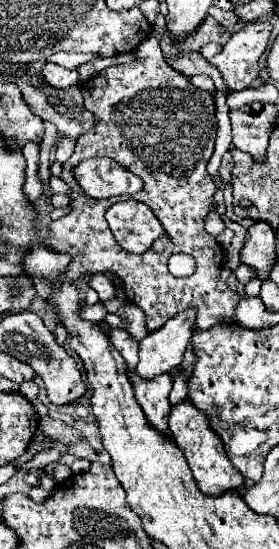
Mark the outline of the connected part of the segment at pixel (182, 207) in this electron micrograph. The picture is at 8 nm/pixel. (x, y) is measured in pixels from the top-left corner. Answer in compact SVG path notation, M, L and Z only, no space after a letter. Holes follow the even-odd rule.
M149 35L137 47L137 55L145 57L131 65L107 67L81 83L85 105L95 113L97 125L91 133L83 133L83 137L79 137L71 161L63 165L61 179L73 189L73 209L69 215L49 225L51 231L43 243L55 251L71 253L73 265L67 269L67 277L103 271L111 271L121 277L127 299L145 311L149 331L159 329L187 307L197 309L197 329L207 329L221 321L235 321L233 311L239 295L227 285L227 281L221 281L223 247L205 231L205 217L213 209L215 193L215 183L205 171L217 137L213 95L195 87L189 77L167 65L155 35ZM101 155L115 159L143 179L143 191L131 198L149 205L169 235L169 239L157 239L143 255L123 251L105 219L105 211L111 205L128 200L130 196L93 199L83 193L73 177L73 169L81 161ZM173 253L191 255L197 261L195 273L185 279L173 277L167 269L167 261Z

